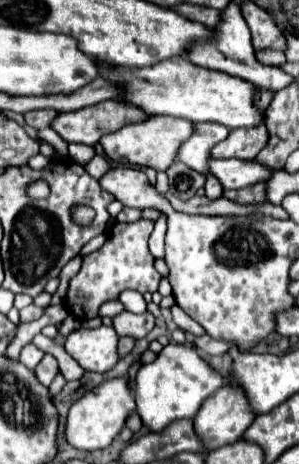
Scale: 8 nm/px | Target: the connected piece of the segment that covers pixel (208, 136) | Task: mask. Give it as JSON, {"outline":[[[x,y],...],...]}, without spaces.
{"outline":[[[196,122],[192,136],[184,140],[176,152],[176,160],[202,172],[210,158],[210,148],[228,136],[228,128],[214,122]]]}

